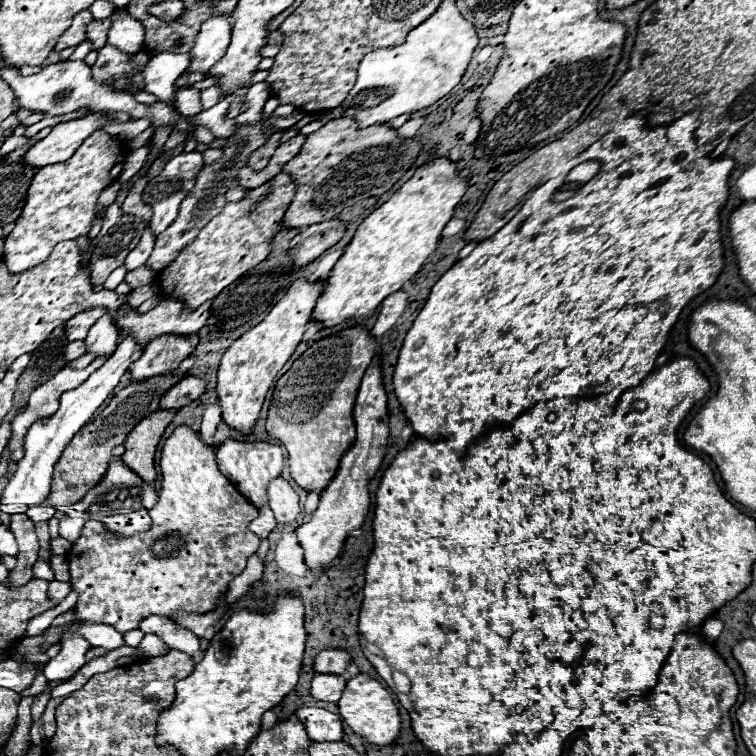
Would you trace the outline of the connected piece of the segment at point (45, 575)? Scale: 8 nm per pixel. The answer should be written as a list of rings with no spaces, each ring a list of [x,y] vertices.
[[[38,559],[34,565],[34,577],[42,577],[46,581],[54,579],[54,571],[50,569],[50,559]]]

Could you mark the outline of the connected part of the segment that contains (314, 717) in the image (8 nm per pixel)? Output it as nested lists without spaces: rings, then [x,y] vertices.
[[[300,707],[296,717],[304,725],[310,741],[340,741],[342,739],[342,721],[340,715],[320,709],[320,707]]]

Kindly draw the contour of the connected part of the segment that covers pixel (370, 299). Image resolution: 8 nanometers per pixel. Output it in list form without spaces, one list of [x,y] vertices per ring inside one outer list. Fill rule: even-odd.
[[[444,157],[434,159],[432,163],[418,167],[410,181],[360,223],[344,255],[326,279],[312,321],[322,323],[322,327],[334,327],[346,319],[372,317],[388,295],[400,291],[402,285],[420,271],[428,255],[436,249],[442,229],[452,219],[454,209],[468,187],[466,179],[456,175],[456,163]]]

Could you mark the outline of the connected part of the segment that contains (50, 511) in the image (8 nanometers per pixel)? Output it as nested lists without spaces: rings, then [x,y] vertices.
[[[36,505],[36,507],[30,507],[28,511],[28,517],[34,521],[34,523],[40,523],[40,521],[48,521],[54,517],[56,509],[54,507],[48,507],[48,505]]]

